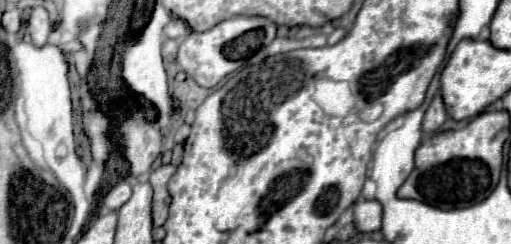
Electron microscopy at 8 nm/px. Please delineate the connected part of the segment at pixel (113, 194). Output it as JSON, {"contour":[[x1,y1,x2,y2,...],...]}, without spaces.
{"contour":[[123,179,123,181,119,181,119,183,107,193,105,205,107,205,111,211,117,211,125,201,129,201,129,197,131,197,131,185,129,185,127,179]]}

